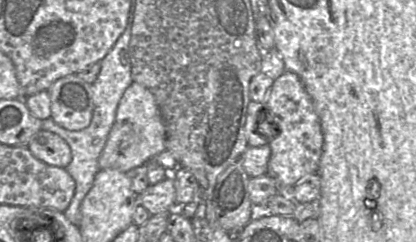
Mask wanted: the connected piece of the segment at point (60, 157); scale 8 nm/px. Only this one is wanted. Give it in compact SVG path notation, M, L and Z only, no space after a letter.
M40 130L27 148L35 158L50 166L65 169L72 160L68 144L57 134L46 130Z

